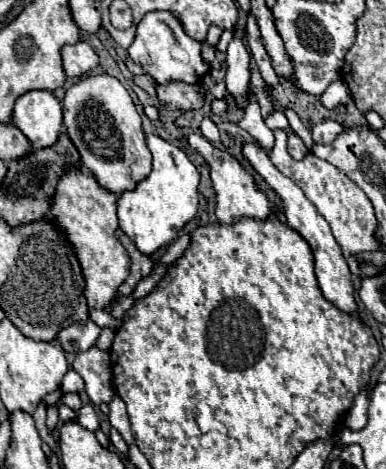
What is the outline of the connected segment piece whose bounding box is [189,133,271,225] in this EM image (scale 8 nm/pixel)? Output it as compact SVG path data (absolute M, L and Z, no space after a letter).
M191 133L189 135L189 145L199 151L209 167L211 167L211 179L213 179L213 187L215 187L215 193L217 193L217 207L215 207L215 213L219 217L219 223L237 223L241 217L253 217L253 219L267 219L269 213L271 213L271 207L269 207L269 199L255 187L253 183L253 177L247 173L245 167L241 167L241 163L237 159L233 159L227 151L219 151L215 149L203 135L199 133Z

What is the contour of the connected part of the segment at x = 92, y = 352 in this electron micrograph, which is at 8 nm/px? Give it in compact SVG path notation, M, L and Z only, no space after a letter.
M91 347L89 351L77 353L73 369L83 377L85 393L93 405L109 403L113 399L115 393L111 385L111 361L107 351Z

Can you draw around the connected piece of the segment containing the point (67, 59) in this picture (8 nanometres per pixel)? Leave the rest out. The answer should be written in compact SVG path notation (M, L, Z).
M79 41L77 45L65 45L61 55L63 55L65 73L71 79L83 77L83 75L87 75L91 69L95 69L99 65L97 53L85 41Z

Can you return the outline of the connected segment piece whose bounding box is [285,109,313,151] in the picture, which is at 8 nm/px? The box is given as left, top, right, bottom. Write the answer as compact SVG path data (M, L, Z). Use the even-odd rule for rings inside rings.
M285 109L285 115L287 115L287 119L289 119L291 131L293 131L295 135L299 135L299 137L303 139L305 147L311 151L311 147L313 147L313 139L311 139L311 131L307 129L307 125L303 125L303 121L301 121L301 119L297 117L297 113L291 111L291 109Z

